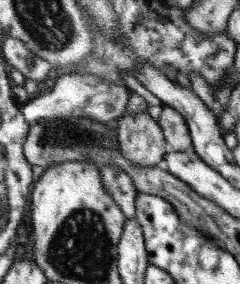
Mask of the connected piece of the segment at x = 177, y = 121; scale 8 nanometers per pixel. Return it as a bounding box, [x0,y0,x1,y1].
[158,105,194,152]

